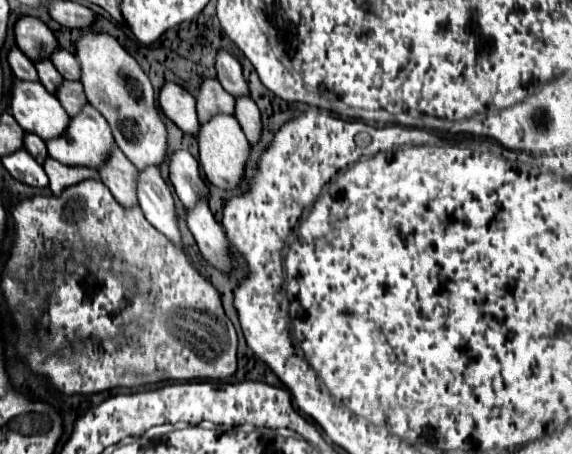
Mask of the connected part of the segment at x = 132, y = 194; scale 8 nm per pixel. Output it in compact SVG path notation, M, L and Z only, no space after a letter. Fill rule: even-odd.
M116 147L112 157L98 169L102 183L112 191L116 201L124 207L138 207L136 197L136 167L126 159L126 155Z

